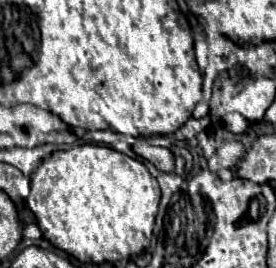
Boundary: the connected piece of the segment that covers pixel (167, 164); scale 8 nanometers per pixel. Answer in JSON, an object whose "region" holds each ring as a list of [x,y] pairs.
{"region":[[[136,144],[134,154],[150,164],[154,164],[160,172],[174,172],[174,156],[168,148],[154,148],[150,144]]]}

